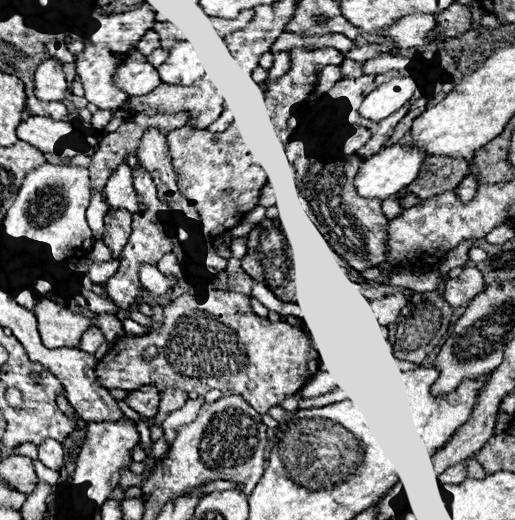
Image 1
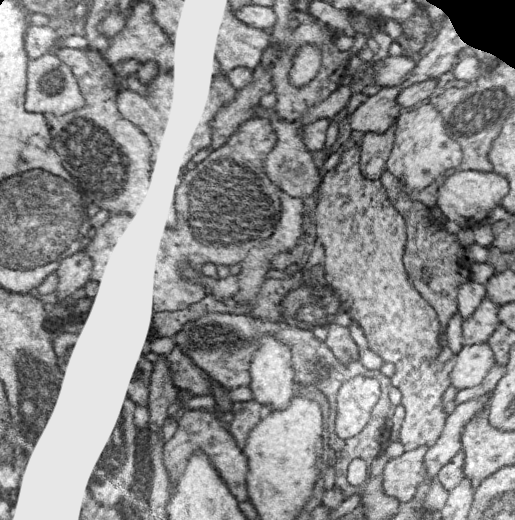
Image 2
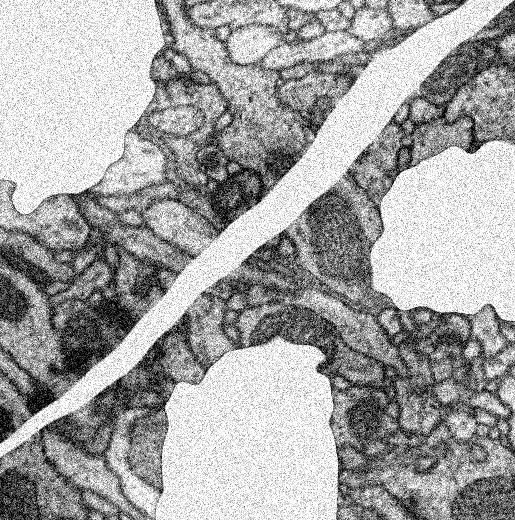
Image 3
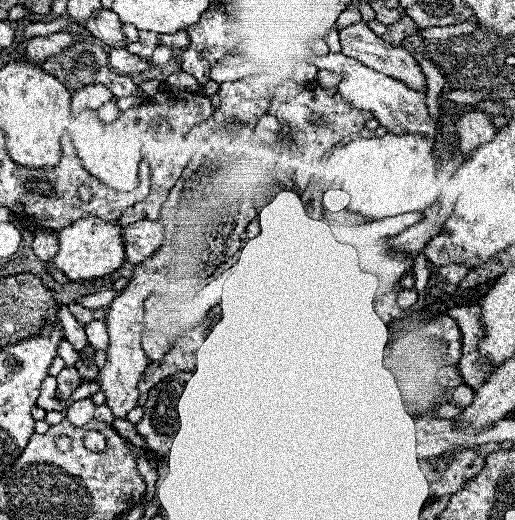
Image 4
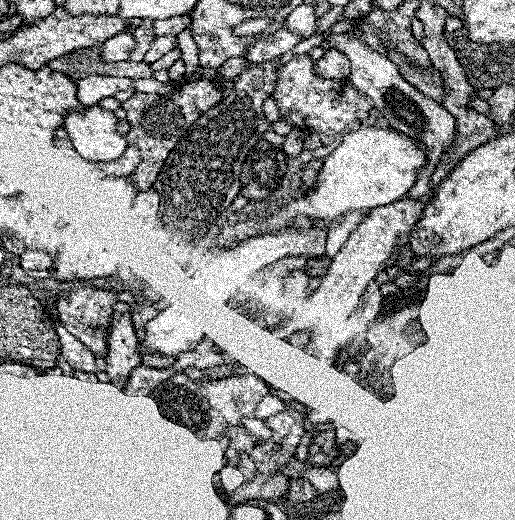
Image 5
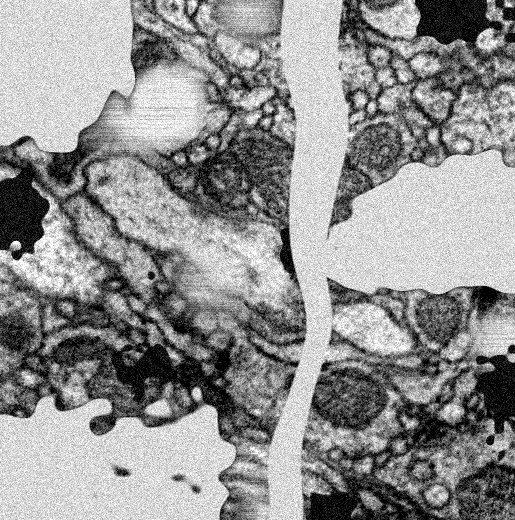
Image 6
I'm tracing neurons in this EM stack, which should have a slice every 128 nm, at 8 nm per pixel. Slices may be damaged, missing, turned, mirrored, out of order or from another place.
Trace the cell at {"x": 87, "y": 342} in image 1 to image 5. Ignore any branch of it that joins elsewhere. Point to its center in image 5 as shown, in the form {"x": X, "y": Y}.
{"x": 143, "y": 314}

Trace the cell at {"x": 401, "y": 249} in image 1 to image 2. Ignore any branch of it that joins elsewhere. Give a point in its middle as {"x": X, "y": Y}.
{"x": 196, "y": 429}

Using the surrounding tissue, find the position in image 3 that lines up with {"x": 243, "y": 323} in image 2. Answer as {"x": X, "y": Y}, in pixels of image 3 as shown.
{"x": 179, "y": 252}

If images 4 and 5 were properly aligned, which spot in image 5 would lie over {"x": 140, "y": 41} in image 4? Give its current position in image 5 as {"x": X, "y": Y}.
{"x": 151, "y": 25}

